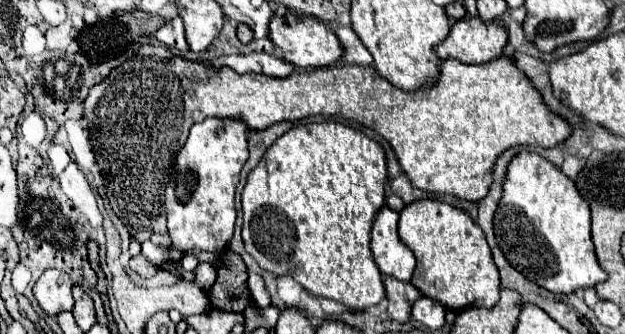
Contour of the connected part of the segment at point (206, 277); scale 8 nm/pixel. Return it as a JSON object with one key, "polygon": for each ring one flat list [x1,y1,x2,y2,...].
{"polygon":[[198,263,198,267,194,269,194,283,202,289,208,291,212,287,212,283,216,281,216,271,210,263]]}

